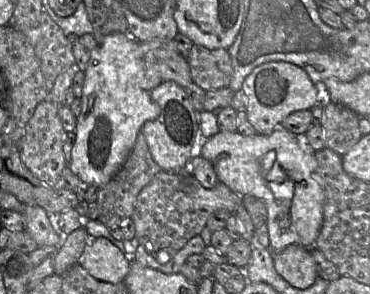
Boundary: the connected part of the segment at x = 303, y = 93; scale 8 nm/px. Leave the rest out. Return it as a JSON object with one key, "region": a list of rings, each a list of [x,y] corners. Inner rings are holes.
{"region":[[[284,61],[261,64],[249,74],[242,89],[247,97],[245,112],[257,134],[269,135],[289,114],[299,110],[310,110],[317,103],[317,90],[306,71]]]}

